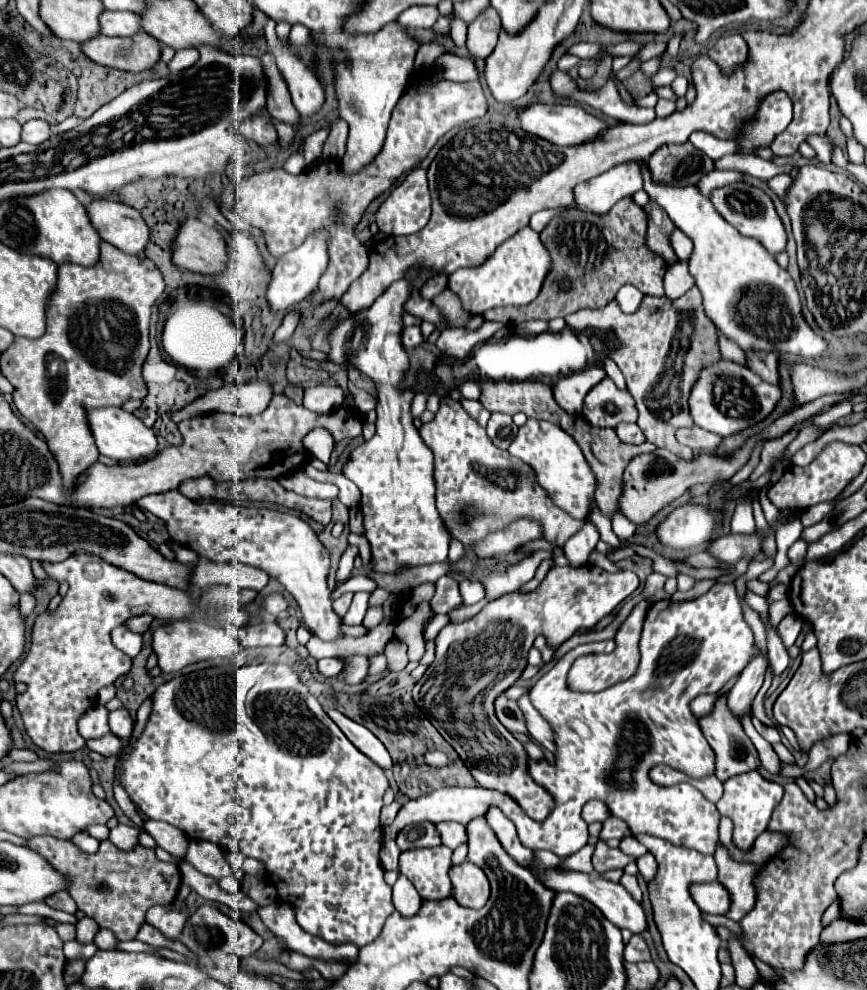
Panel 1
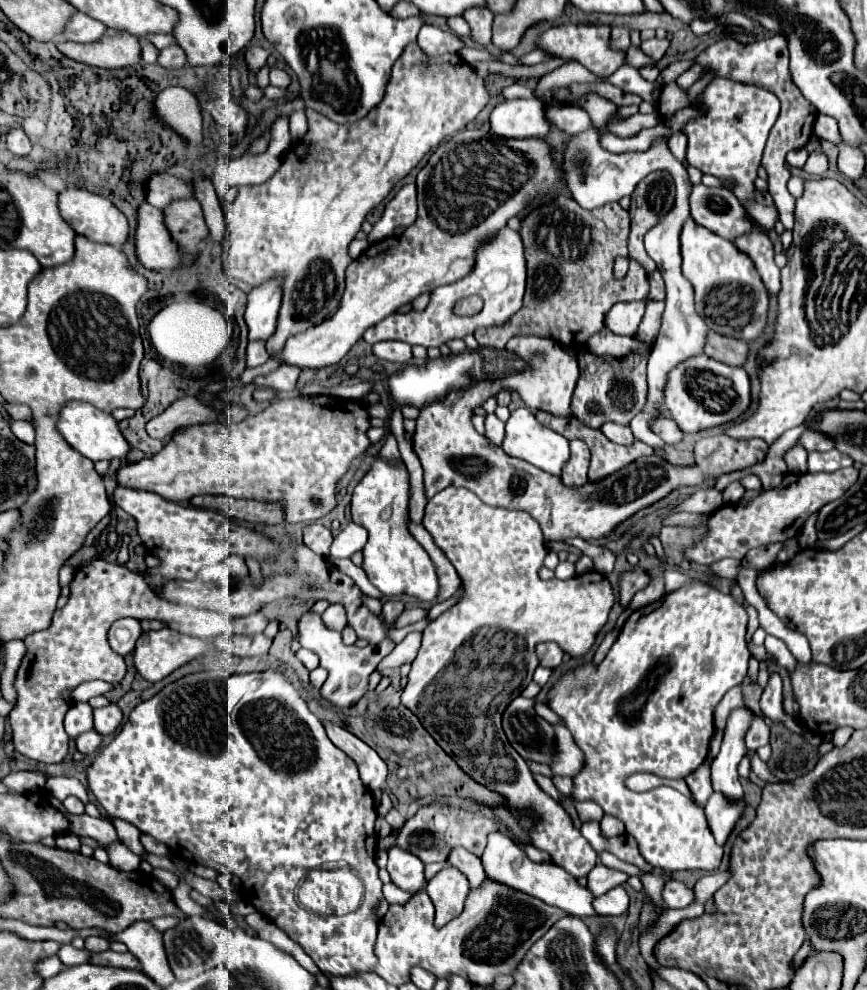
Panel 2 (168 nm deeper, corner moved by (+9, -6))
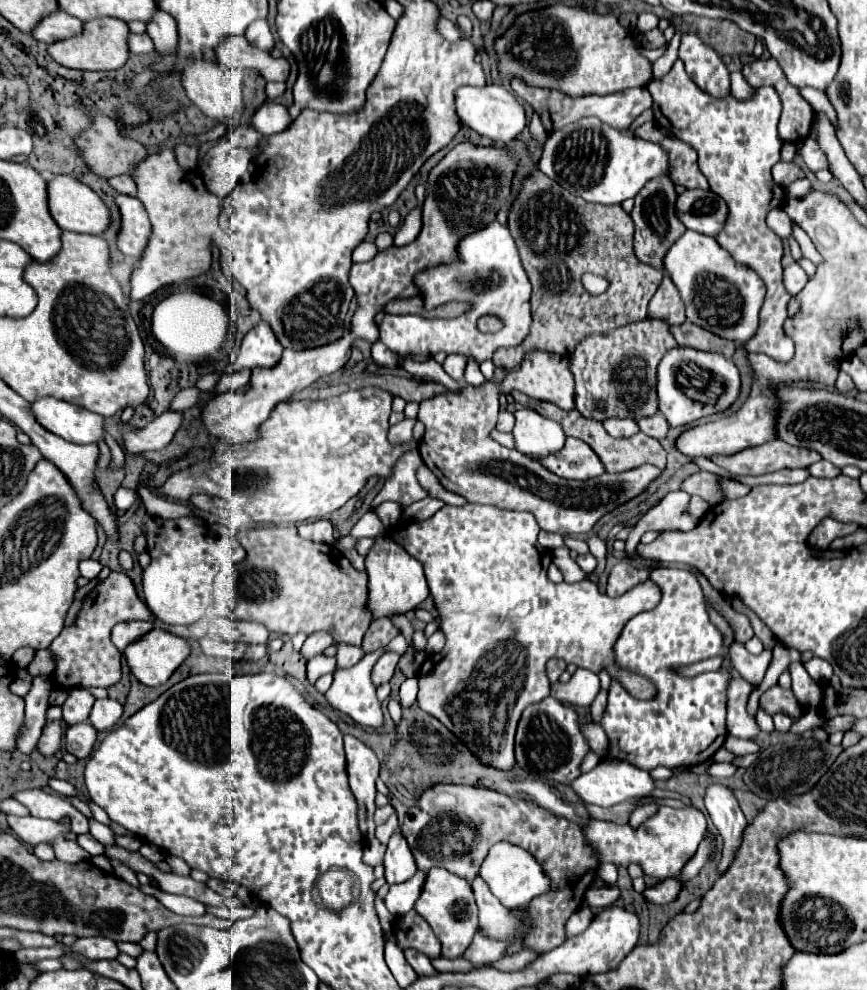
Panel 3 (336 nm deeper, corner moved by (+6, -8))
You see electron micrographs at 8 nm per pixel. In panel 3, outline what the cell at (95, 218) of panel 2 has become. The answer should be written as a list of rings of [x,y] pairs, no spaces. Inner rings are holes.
[[[55,176],[47,184],[47,192],[49,192],[49,210],[51,210],[51,216],[53,216],[53,220],[63,230],[99,236],[99,234],[103,234],[109,228],[111,212],[105,206],[105,202],[87,184],[71,178],[71,176]]]

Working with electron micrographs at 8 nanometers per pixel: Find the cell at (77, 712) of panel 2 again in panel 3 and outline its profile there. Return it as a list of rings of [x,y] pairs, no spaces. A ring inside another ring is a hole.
[[[75,688],[69,692],[69,698],[63,704],[63,720],[67,726],[81,724],[89,720],[95,698],[85,688]]]

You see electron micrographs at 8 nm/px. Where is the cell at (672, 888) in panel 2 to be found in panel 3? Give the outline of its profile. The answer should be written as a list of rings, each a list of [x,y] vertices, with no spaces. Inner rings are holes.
[[[667,878],[667,880],[661,880],[657,882],[653,888],[647,888],[643,892],[643,896],[653,902],[653,904],[669,904],[673,900],[677,900],[679,892],[681,892],[683,884],[679,880],[673,880],[673,878]]]

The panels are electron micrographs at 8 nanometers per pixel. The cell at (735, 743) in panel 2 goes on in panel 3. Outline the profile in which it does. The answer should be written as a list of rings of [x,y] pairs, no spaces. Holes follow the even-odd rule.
[[[709,784],[705,790],[705,808],[723,836],[723,858],[717,862],[719,872],[725,872],[733,860],[735,846],[741,844],[741,834],[747,826],[747,820],[739,808],[739,802],[733,790],[725,784]]]

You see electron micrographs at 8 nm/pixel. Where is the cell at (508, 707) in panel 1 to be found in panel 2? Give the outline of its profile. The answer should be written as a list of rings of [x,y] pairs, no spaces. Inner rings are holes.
[[[518,696],[502,716],[504,732],[512,748],[528,762],[550,766],[556,756],[556,732],[534,710],[534,700]]]

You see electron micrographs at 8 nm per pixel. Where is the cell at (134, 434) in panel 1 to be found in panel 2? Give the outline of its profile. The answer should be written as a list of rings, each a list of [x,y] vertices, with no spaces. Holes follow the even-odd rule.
[[[68,402],[60,410],[60,418],[58,418],[56,428],[76,452],[80,452],[82,456],[86,456],[92,462],[124,458],[130,452],[130,444],[124,440],[120,428],[118,428],[118,422],[110,414],[106,414],[86,402]]]

